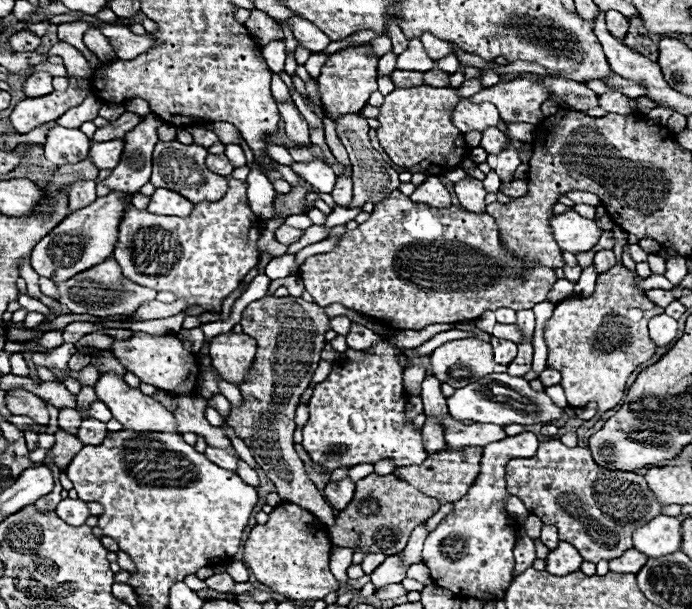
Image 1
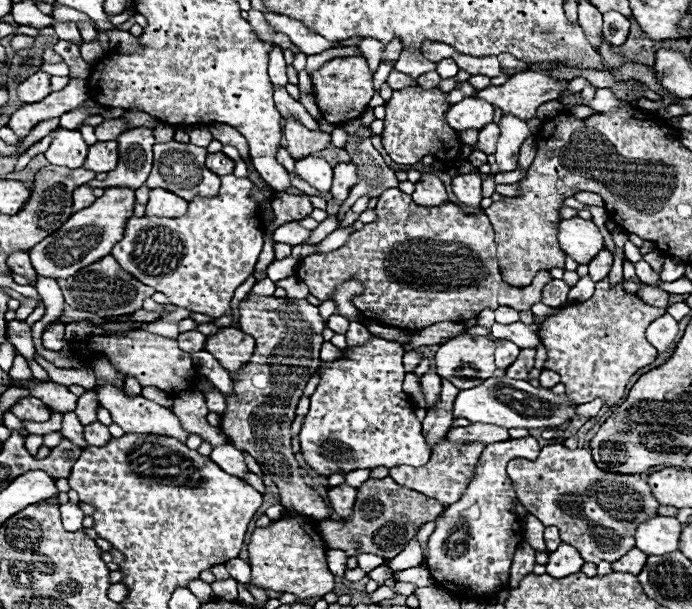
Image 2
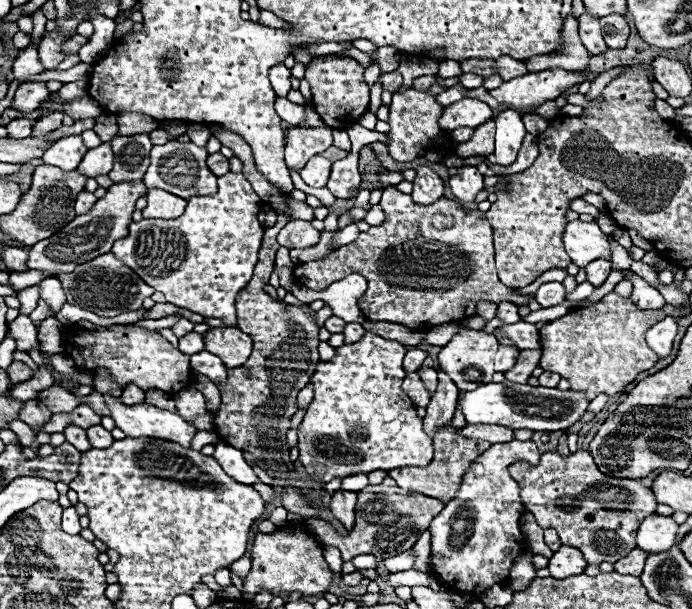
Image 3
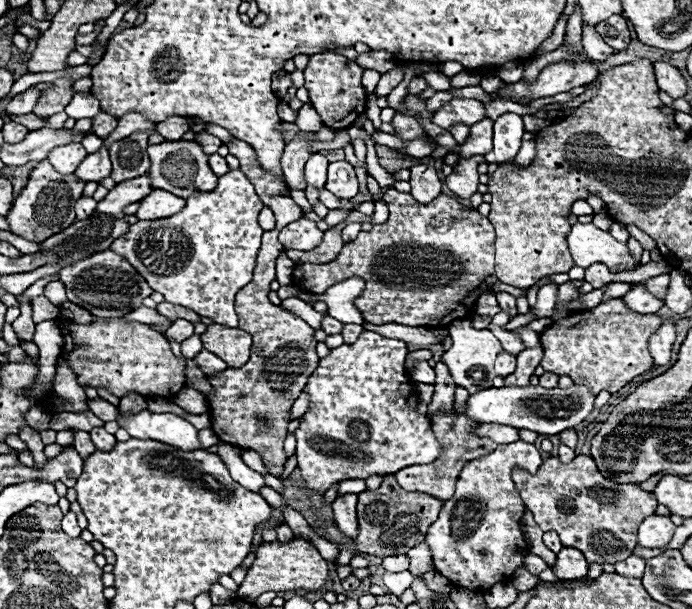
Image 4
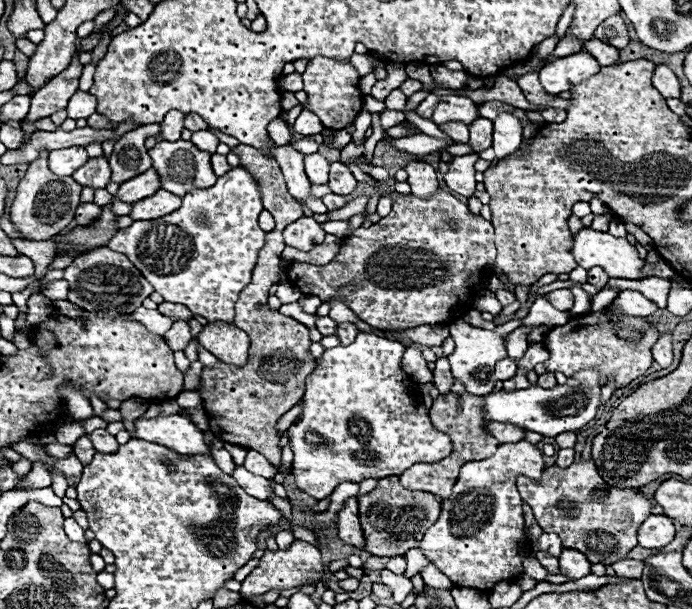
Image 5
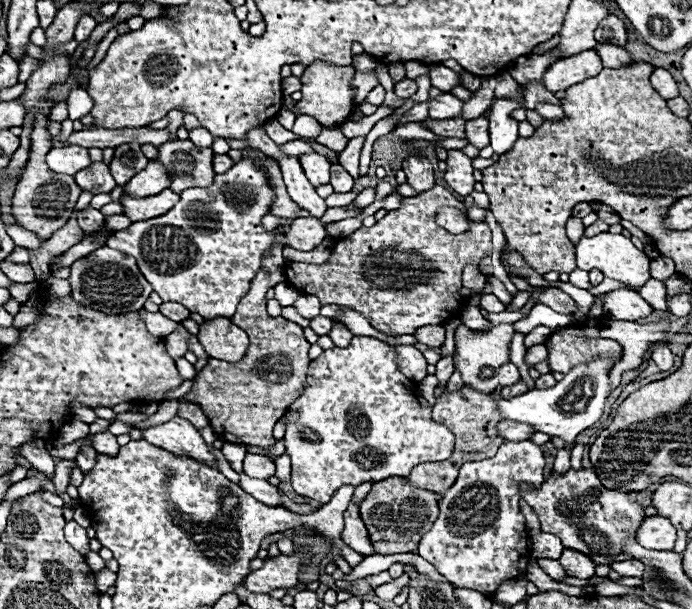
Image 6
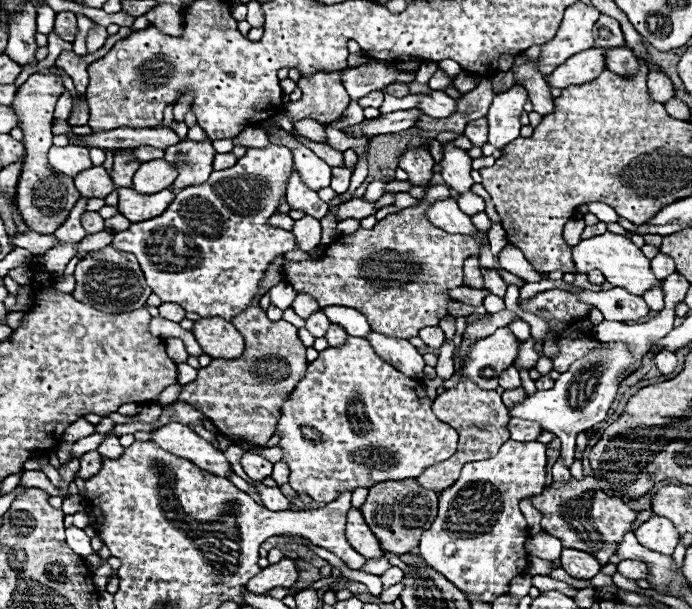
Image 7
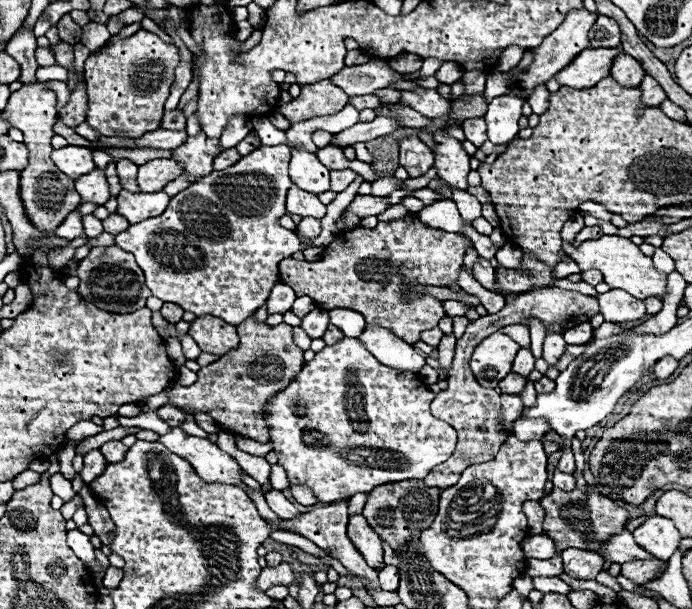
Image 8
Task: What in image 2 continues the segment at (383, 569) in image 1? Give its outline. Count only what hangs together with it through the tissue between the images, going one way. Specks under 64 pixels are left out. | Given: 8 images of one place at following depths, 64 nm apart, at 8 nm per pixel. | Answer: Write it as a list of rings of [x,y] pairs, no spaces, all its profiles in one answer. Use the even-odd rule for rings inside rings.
[[[384,562],[384,564],[378,566],[376,570],[372,570],[368,576],[370,576],[372,580],[376,580],[378,584],[384,584],[386,580],[396,580],[396,572],[388,566],[388,562]]]

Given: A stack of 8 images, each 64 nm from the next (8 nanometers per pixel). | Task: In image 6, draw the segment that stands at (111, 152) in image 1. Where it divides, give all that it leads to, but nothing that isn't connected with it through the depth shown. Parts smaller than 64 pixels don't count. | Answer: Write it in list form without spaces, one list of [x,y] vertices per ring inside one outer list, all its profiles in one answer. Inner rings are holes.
[[[92,162],[84,170],[76,172],[74,178],[82,190],[88,190],[92,194],[110,192],[116,186],[116,182],[114,182],[114,178],[112,178],[112,174],[104,162]]]

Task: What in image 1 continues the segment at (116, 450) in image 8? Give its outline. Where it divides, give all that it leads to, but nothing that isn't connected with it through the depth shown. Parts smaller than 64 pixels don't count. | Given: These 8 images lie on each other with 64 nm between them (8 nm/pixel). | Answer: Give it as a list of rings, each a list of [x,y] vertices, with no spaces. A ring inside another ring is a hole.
[[[86,418],[82,420],[80,428],[78,428],[78,438],[84,444],[100,444],[104,434],[108,434],[106,424],[104,422],[96,422],[96,418]]]

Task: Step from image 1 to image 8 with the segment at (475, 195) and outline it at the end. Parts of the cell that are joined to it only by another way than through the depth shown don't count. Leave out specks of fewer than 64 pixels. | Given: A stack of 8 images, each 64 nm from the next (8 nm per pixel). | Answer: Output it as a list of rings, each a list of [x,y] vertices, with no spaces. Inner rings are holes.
[[[444,126],[434,132],[436,140],[436,152],[434,152],[434,168],[438,170],[438,176],[458,188],[466,190],[468,188],[468,172],[470,172],[470,156],[464,152],[460,142],[456,138],[444,136]]]

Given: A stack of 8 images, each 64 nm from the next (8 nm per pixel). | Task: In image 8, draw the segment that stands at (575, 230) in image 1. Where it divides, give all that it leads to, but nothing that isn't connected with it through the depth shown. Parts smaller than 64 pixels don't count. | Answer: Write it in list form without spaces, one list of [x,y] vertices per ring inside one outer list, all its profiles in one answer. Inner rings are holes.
[[[604,234],[602,238],[596,238],[596,240],[588,240],[588,242],[582,242],[580,246],[572,246],[563,242],[563,248],[566,250],[566,254],[576,260],[576,264],[580,266],[582,272],[590,270],[590,268],[596,268],[604,274],[604,282],[610,286],[610,288],[620,288],[620,290],[626,290],[628,294],[644,300],[652,294],[664,298],[666,294],[666,276],[656,272],[654,264],[652,264],[652,258],[644,256],[640,252],[640,248],[636,244],[632,244],[628,238],[622,238],[622,236],[608,236]]]

